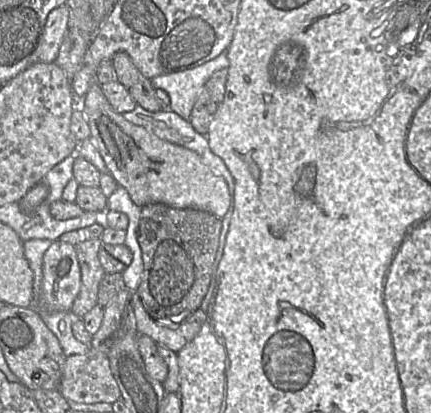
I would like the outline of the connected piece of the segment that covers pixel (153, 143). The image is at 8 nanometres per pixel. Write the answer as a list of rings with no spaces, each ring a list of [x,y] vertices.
[[[96,81],[78,101],[89,124],[93,143],[113,178],[127,190],[136,205],[163,203],[174,208],[207,211],[220,219],[226,215],[232,203],[229,187],[196,152],[162,140],[144,127],[127,121],[123,114],[114,110]]]

